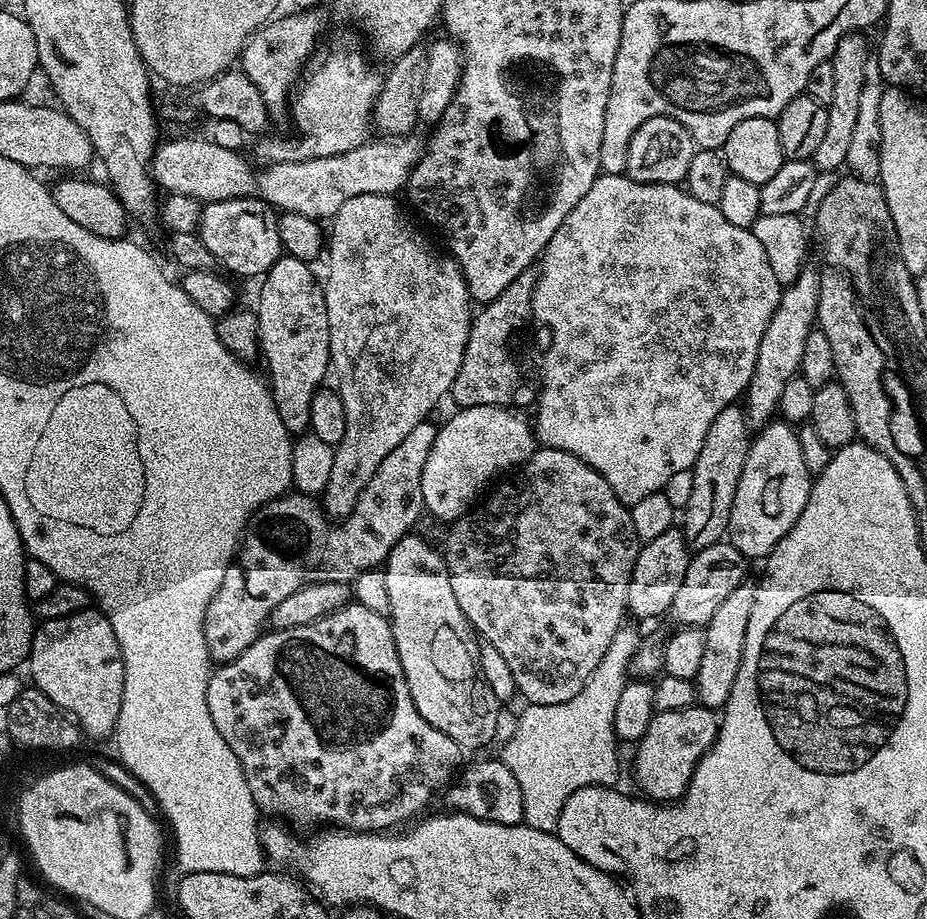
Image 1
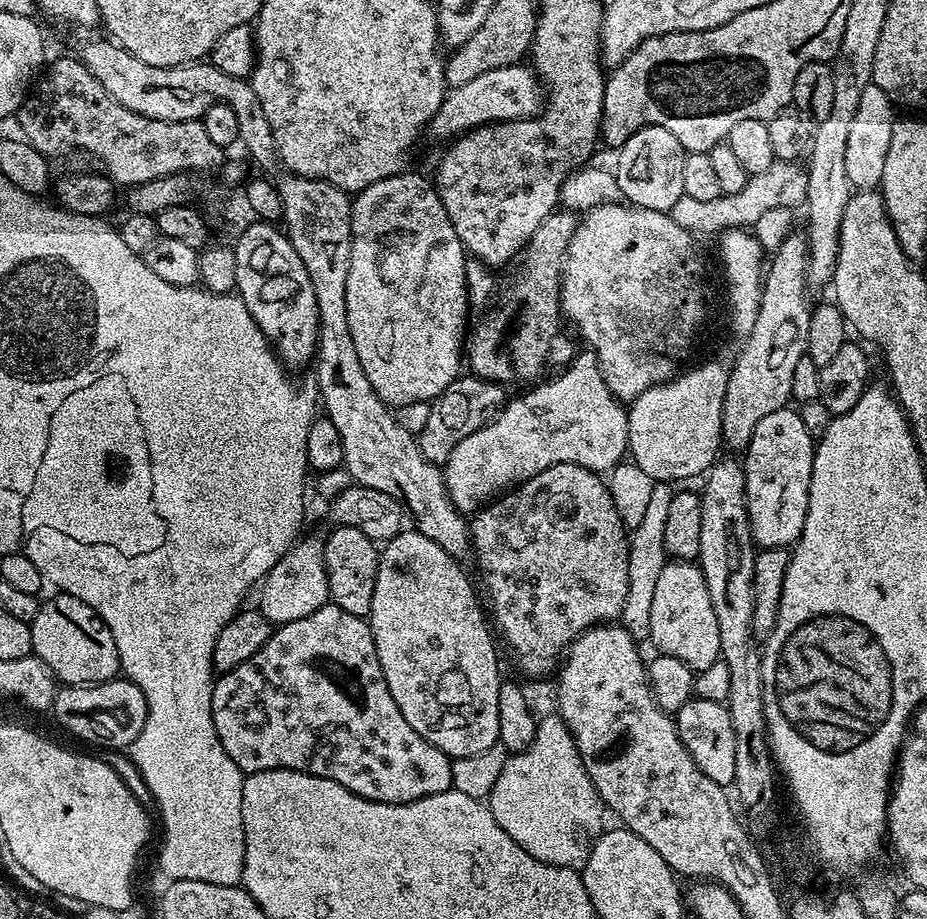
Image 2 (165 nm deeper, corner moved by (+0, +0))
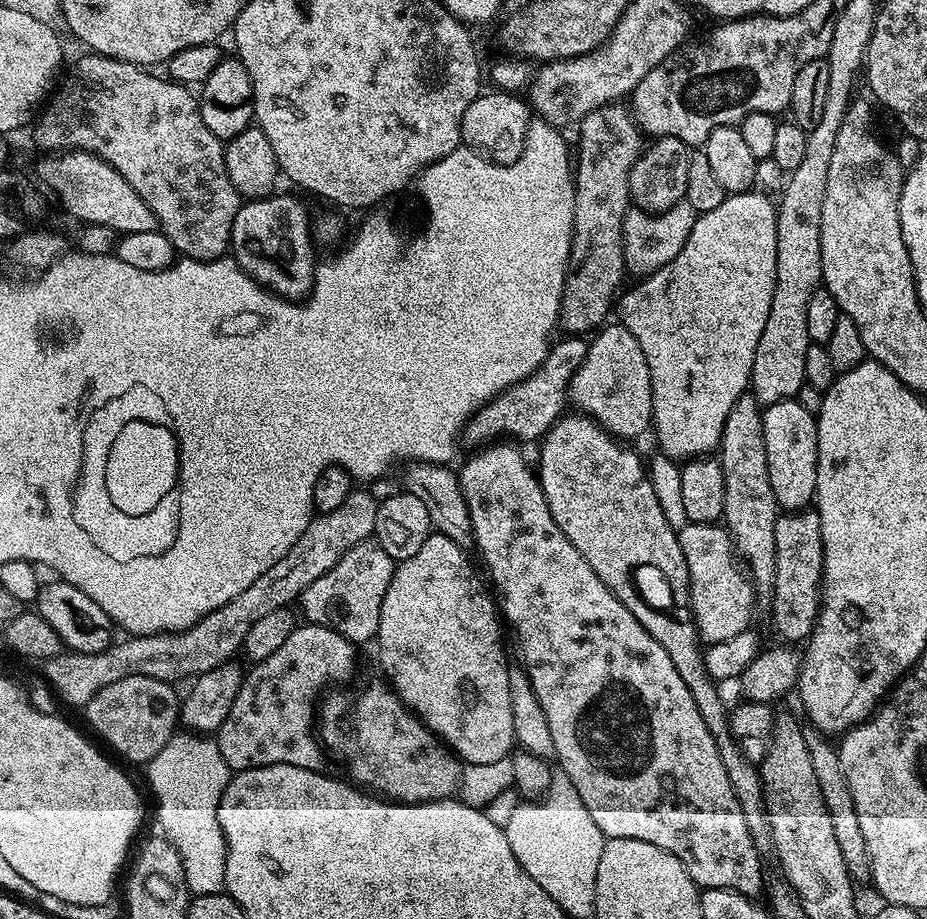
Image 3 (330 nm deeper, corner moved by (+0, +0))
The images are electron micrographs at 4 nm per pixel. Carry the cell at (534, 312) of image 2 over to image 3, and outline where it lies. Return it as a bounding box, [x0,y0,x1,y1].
[560,102,642,334]

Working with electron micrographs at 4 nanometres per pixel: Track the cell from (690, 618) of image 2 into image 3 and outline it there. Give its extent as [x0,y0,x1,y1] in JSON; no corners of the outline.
[676,522,757,644]

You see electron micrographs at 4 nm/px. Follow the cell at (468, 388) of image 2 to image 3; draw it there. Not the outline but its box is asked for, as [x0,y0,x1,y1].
[462,334,588,446]

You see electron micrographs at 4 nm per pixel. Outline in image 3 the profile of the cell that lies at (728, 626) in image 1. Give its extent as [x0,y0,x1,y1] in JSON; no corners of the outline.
[770,510,824,642]

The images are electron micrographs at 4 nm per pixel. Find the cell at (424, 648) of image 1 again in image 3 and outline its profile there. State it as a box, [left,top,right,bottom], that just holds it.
[376,531,516,764]

